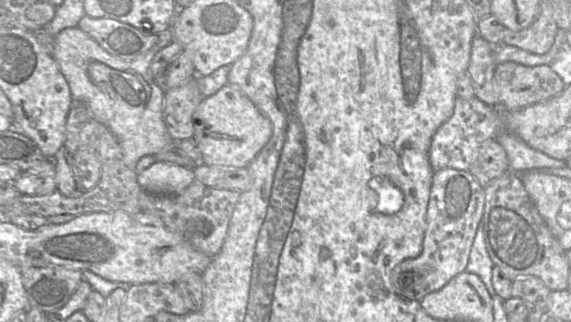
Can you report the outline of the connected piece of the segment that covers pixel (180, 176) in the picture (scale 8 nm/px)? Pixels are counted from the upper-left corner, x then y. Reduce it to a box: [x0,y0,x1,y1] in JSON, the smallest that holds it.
[137,161,195,195]

